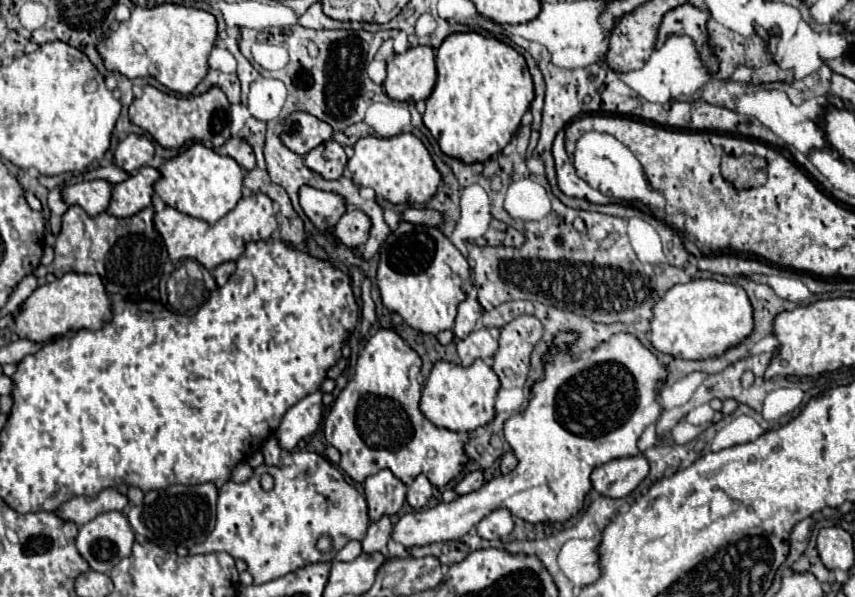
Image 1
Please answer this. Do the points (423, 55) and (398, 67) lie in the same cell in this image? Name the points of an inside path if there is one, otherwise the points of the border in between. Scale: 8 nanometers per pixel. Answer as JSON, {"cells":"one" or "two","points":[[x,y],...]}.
{"cells":"one","points":[[404,62]]}

